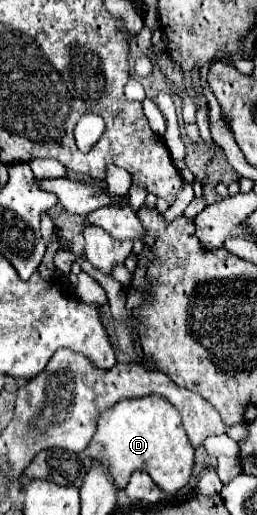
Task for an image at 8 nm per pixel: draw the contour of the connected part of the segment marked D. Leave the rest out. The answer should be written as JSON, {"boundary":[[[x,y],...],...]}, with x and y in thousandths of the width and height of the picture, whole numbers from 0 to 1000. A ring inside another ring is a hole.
{"boundary":[[[623,767],[482,775],[420,790],[381,810],[374,841],[327,872],[327,883],[397,899],[459,950],[498,942],[521,915],[568,915],[646,961],[708,950],[739,934],[755,907],[755,868],[724,849],[708,814],[677,786]]]}

